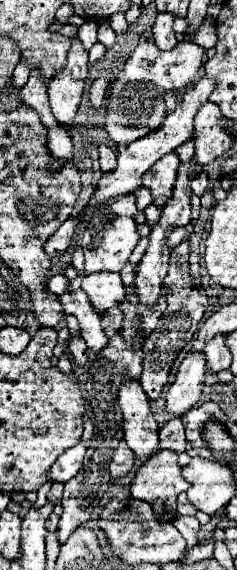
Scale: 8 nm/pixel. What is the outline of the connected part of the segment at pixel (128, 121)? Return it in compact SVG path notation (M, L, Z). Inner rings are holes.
M142 32L138 46L124 62L108 92L104 130L108 132L110 140L116 142L120 148L126 148L134 140L140 140L142 136L148 136L148 132L154 132L168 114L164 94L188 90L188 86L196 82L204 62L204 52L206 50L202 46L190 40L178 42L172 50L160 50L156 48L152 32Z

